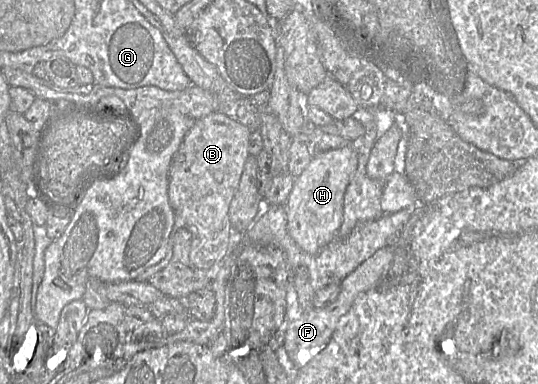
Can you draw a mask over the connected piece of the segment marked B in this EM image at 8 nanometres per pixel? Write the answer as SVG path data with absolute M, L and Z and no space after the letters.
M220 112L196 119L170 163L168 197L174 211L174 226L168 239L166 256L157 264L148 267L135 280L148 282L169 264L173 252L169 252L168 248L170 242L174 241L176 230L181 228L191 233L189 259L200 269L209 269L215 263L221 262L231 251L236 235L241 233L235 233L231 226L229 208L250 155L250 134L249 128Z

